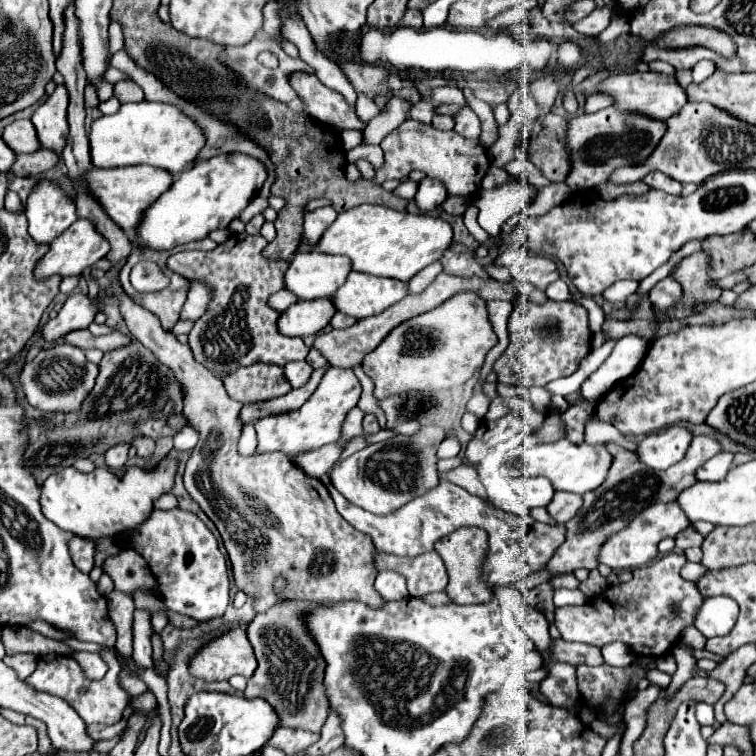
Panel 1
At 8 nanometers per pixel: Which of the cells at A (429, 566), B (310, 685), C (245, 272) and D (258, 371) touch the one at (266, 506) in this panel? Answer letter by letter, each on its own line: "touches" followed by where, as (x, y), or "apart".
A: touches (371, 560)
B: touches (268, 609)
C: touches (200, 363)
D: touches (227, 392)

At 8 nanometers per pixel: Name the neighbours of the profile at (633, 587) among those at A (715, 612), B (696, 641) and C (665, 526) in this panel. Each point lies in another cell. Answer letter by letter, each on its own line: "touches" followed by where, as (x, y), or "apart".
A: touches (698, 612)
B: touches (684, 629)
C: touches (647, 564)

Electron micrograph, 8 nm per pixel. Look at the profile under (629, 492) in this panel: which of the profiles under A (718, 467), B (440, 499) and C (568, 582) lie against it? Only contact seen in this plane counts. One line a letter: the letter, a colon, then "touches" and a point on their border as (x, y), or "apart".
A: touches (704, 462)
B: touches (559, 546)
C: touches (564, 573)

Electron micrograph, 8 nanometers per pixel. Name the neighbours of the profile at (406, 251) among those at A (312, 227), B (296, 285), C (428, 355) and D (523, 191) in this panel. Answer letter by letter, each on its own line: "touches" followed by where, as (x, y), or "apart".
A: touches (324, 231)
B: touches (332, 254)
C: apart
D: apart

